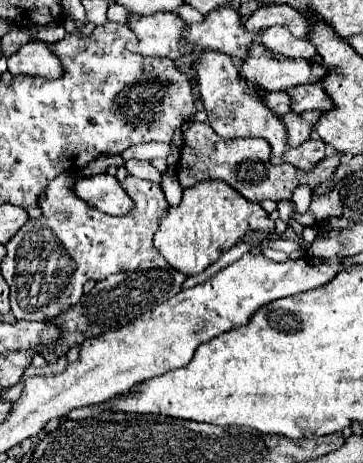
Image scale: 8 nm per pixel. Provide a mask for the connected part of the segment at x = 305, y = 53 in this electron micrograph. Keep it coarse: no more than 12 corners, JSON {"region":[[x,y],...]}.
{"region":[[282,25],[266,29],[266,49],[284,57],[312,59],[316,47]]}

